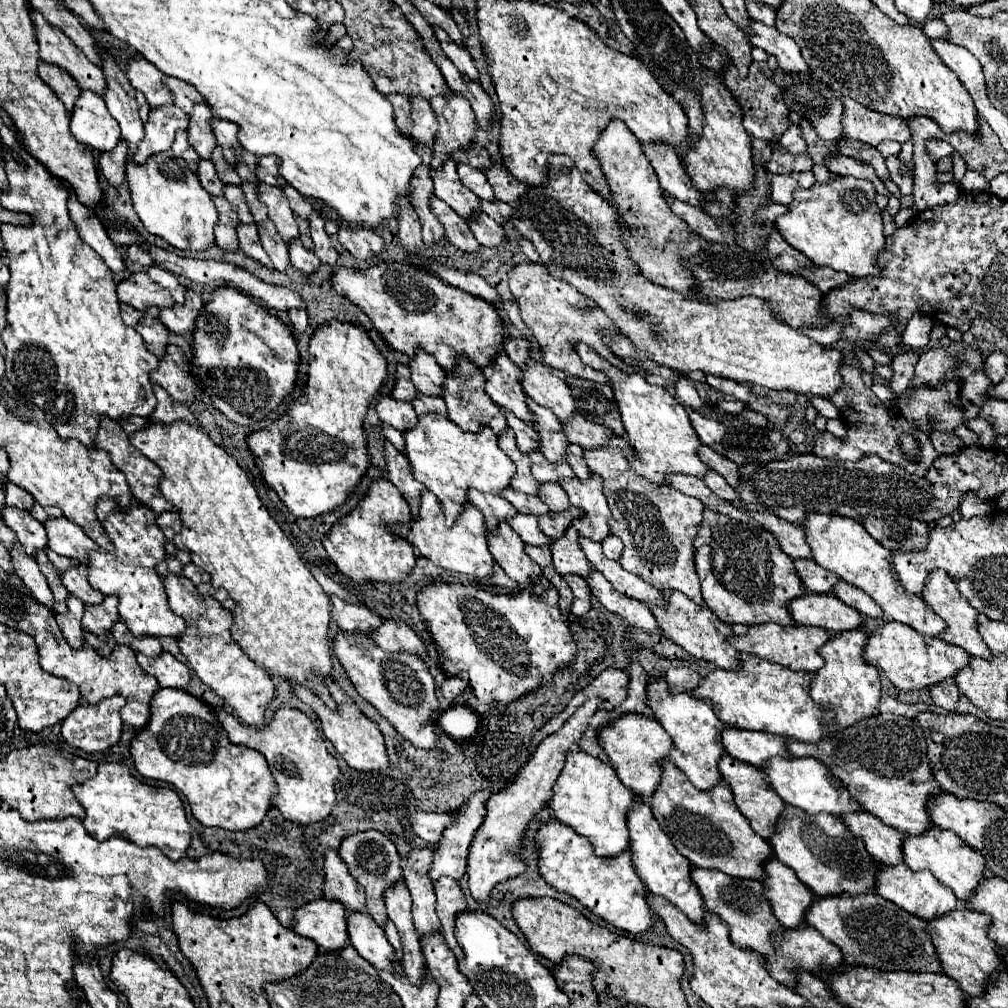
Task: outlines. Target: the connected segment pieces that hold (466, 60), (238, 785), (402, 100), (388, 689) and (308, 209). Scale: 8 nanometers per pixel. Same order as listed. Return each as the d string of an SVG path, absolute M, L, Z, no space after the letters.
M434 28L434 34L436 34L442 50L446 52L446 56L454 62L454 66L456 66L462 74L466 74L472 82L480 82L480 74L478 74L478 70L476 70L476 66L474 66L474 60L472 60L472 56L470 56L470 52L464 50L464 48L460 48L442 28Z
M160 688L150 702L150 710L152 716L148 726L134 736L130 746L136 770L144 778L168 782L180 790L186 796L194 818L202 826L218 826L226 830L250 830L258 826L264 820L264 814L272 808L272 798L278 790L278 786L274 786L274 776L268 770L266 758L262 758L262 754L252 748L232 744L226 738L214 710L202 698L196 698L184 690Z
M390 94L388 100L392 102L394 112L396 112L396 124L400 126L402 132L410 134L410 100L400 94Z
M346 632L334 638L334 654L338 656L358 694L366 698L408 742L424 750L436 748L438 736L432 732L432 726L436 726L440 716L440 704L434 692L434 676L418 656L390 654L376 646L370 638Z
M282 182L282 190L284 190L284 194L286 194L286 198L288 198L288 202L290 202L290 208L292 208L292 212L296 214L296 216L300 216L302 220L310 220L310 214L314 212L314 208L312 208L312 204L308 202L308 198L302 198L302 194L298 194L288 182Z

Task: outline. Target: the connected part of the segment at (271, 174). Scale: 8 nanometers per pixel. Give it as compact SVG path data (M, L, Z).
M274 156L260 158L256 176L258 176L260 182L266 182L270 186L280 186L278 184L278 178L280 178L280 174L278 174L278 158L274 158Z

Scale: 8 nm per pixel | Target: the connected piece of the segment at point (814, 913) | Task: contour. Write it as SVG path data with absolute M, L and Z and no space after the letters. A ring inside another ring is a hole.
M858 894L858 896L814 896L806 920L824 938L834 942L844 956L848 966L870 966L884 972L936 972L944 974L934 950L926 920L912 916L882 898L880 894Z

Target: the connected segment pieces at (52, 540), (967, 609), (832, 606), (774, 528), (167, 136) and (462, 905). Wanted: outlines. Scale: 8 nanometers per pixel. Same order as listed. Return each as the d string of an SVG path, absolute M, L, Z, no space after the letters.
M64 516L46 520L44 528L48 532L48 548L60 556L74 558L82 564L88 564L90 562L88 554L92 550L100 550L96 542L78 524L70 522Z
M934 570L934 572L928 576L928 584L926 584L924 592L922 592L922 598L924 598L926 604L948 624L946 632L940 636L942 640L946 640L948 644L954 644L954 646L964 648L970 656L980 656L980 658L986 658L986 660L992 658L990 648L986 646L986 642L982 640L982 636L980 636L980 632L978 632L980 616L978 616L978 612L970 606L970 602L966 602L966 598L962 598L962 594L960 594L958 584L954 582L954 578L950 578L944 570Z
M808 594L790 602L790 614L802 626L818 626L830 632L860 628L864 618L858 610L844 604L832 594Z
M748 512L752 518L756 518L758 522L762 522L764 528L768 528L780 548L794 560L802 558L802 560L812 560L812 554L810 554L810 546L806 542L806 532L802 526L798 524L790 524L782 518L778 518L776 514L768 514L768 512Z
M178 106L152 108L148 122L144 124L144 140L134 154L134 162L142 164L150 156L160 154L162 150L170 150L178 130L188 130L186 112L182 112Z
M440 878L434 886L436 890L436 914L442 922L442 936L446 938L448 942L448 948L454 952L456 960L462 960L464 958L464 952L462 948L458 946L456 938L454 938L454 924L456 924L456 916L458 912L466 912L468 910L468 904L466 904L466 898L458 886L458 882L454 882L452 878Z

